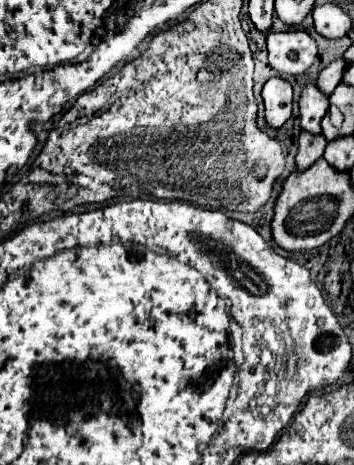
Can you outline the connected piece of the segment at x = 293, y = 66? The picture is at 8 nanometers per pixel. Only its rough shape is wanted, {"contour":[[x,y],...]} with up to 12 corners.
{"contour":[[302,30],[270,32],[268,60],[282,76],[304,74],[318,58]]}

